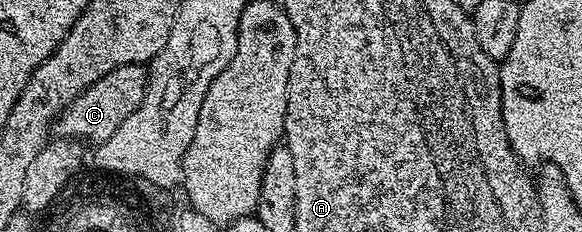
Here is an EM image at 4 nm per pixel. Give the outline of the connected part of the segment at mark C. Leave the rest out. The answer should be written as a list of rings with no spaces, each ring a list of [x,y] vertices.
[[[127,64],[116,67],[87,87],[70,106],[63,109],[53,121],[53,135],[59,139],[78,139],[90,144],[104,144],[118,130],[126,118],[141,105],[144,88],[148,81],[148,70],[143,64]]]

